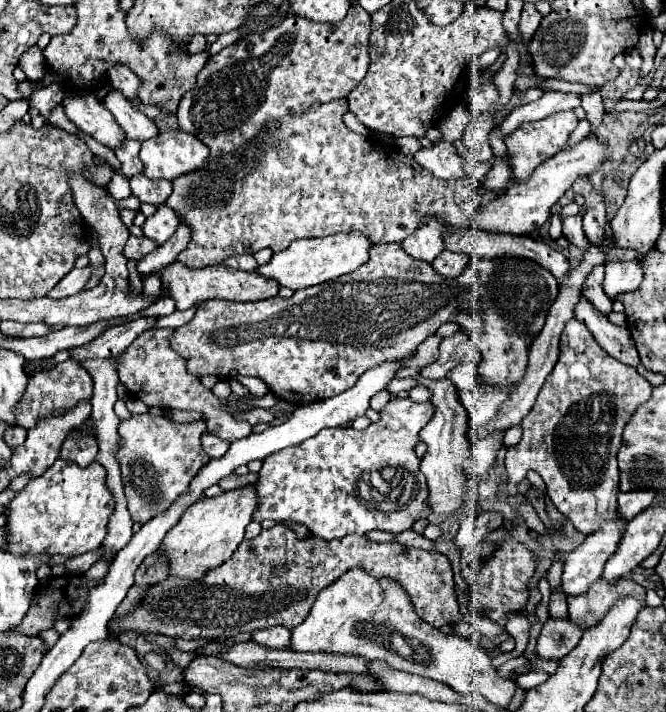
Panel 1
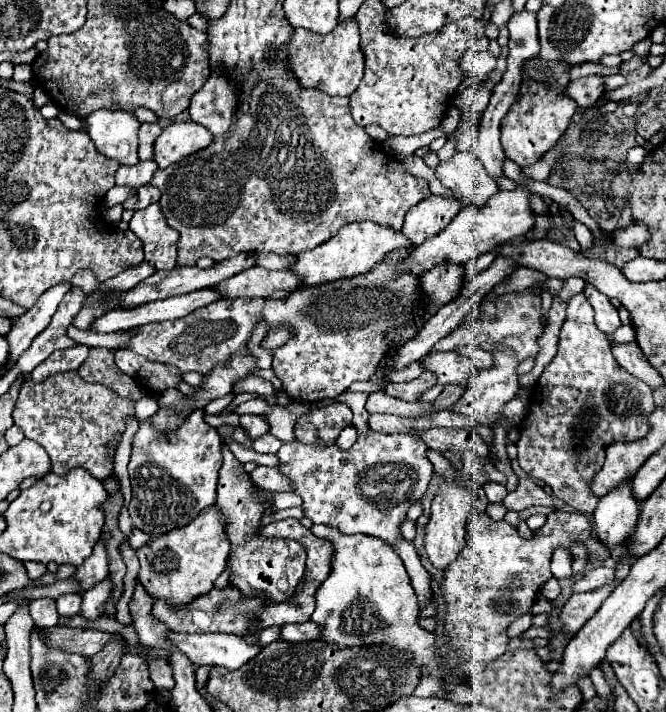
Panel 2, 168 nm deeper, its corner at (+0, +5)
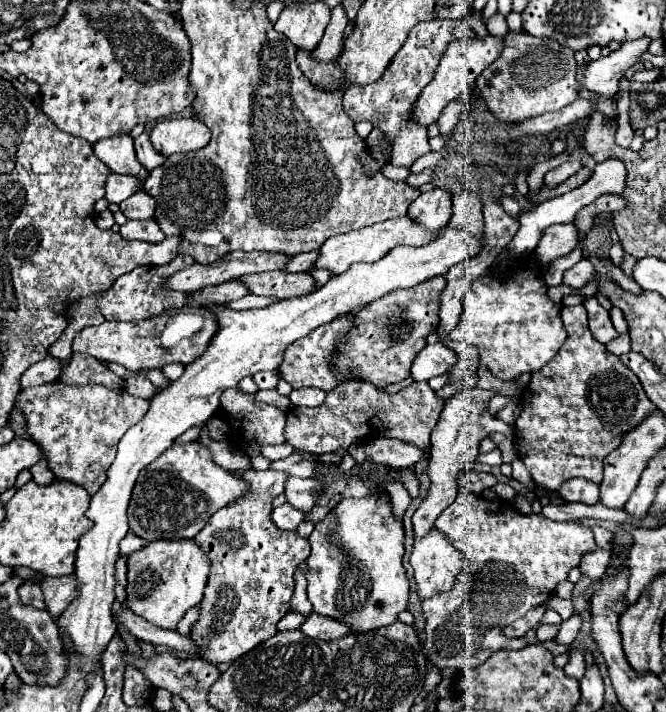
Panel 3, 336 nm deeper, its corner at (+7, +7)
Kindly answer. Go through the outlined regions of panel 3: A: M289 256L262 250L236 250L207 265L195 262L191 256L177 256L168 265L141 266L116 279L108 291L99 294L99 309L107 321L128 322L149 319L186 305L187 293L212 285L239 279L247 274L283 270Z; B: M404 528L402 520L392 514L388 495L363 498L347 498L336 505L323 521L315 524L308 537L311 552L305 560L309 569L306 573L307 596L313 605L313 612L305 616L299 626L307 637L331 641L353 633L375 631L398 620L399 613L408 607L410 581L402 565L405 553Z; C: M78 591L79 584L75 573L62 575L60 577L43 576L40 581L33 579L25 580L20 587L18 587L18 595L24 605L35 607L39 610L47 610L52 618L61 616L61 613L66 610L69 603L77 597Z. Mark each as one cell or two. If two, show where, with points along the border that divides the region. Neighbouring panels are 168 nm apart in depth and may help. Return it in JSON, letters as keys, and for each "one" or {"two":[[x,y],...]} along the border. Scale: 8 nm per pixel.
{"A":{"two":[[195,262],[172,272],[163,282],[167,289],[182,291],[186,294]]},"B":{"two":[[312,612],[339,620],[347,627],[349,633]]},"C":{"two":[[39,581],[38,583],[47,609]]}}

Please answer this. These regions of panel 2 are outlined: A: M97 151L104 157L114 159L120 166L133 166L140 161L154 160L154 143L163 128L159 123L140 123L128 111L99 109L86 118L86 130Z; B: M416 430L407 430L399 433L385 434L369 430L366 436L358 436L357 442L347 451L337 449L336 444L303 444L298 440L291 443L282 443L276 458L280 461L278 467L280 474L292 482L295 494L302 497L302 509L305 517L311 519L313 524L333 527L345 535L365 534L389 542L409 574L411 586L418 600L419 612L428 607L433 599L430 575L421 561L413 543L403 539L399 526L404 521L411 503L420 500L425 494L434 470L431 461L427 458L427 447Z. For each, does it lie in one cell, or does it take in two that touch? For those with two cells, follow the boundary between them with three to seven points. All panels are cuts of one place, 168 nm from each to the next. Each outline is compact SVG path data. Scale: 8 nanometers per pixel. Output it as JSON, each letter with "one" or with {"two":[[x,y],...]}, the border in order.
{"A":{"two":[[142,123],[137,132],[137,155],[140,160]]},"B":"one"}

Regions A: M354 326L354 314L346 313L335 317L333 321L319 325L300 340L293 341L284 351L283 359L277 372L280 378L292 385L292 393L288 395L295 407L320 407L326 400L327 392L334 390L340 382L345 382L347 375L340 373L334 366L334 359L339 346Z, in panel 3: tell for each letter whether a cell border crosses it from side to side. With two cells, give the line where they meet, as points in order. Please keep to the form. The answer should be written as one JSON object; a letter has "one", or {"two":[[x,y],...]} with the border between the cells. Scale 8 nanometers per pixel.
{"A":{"two":[[293,389],[302,386],[315,386],[326,392]]}}

